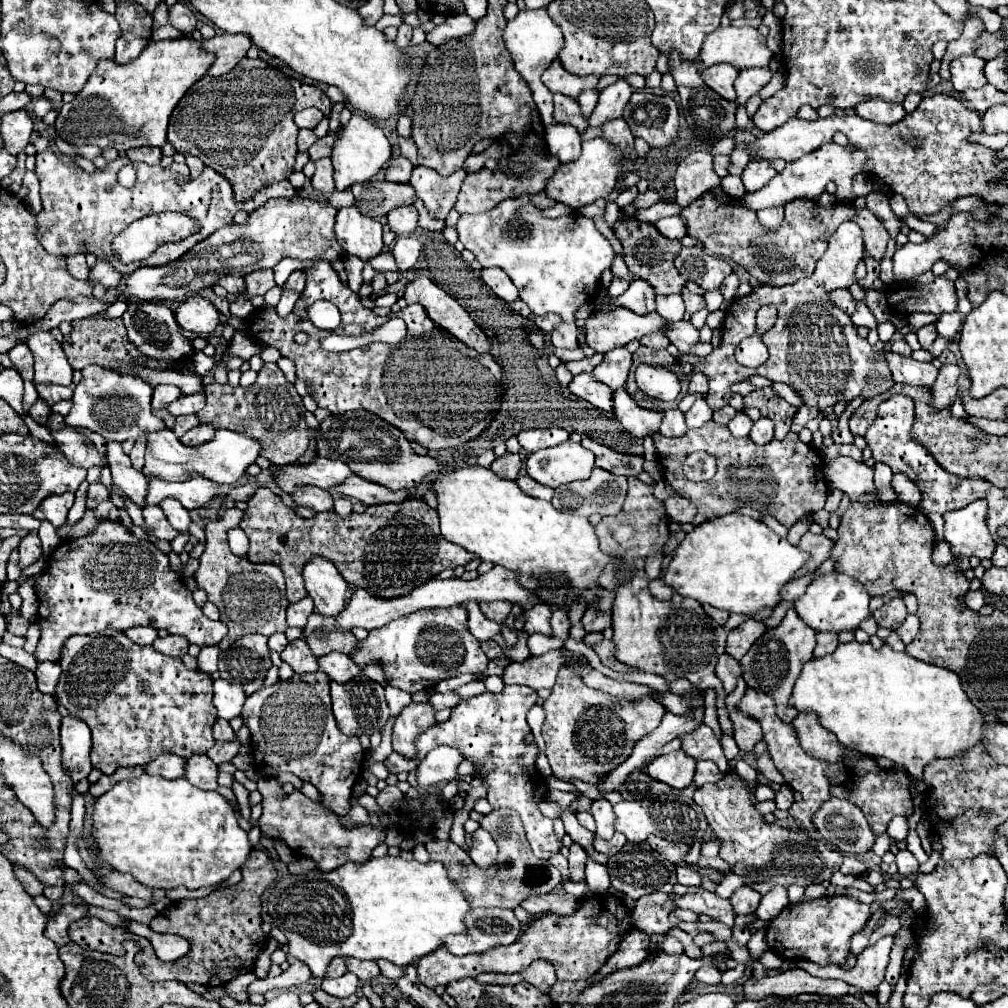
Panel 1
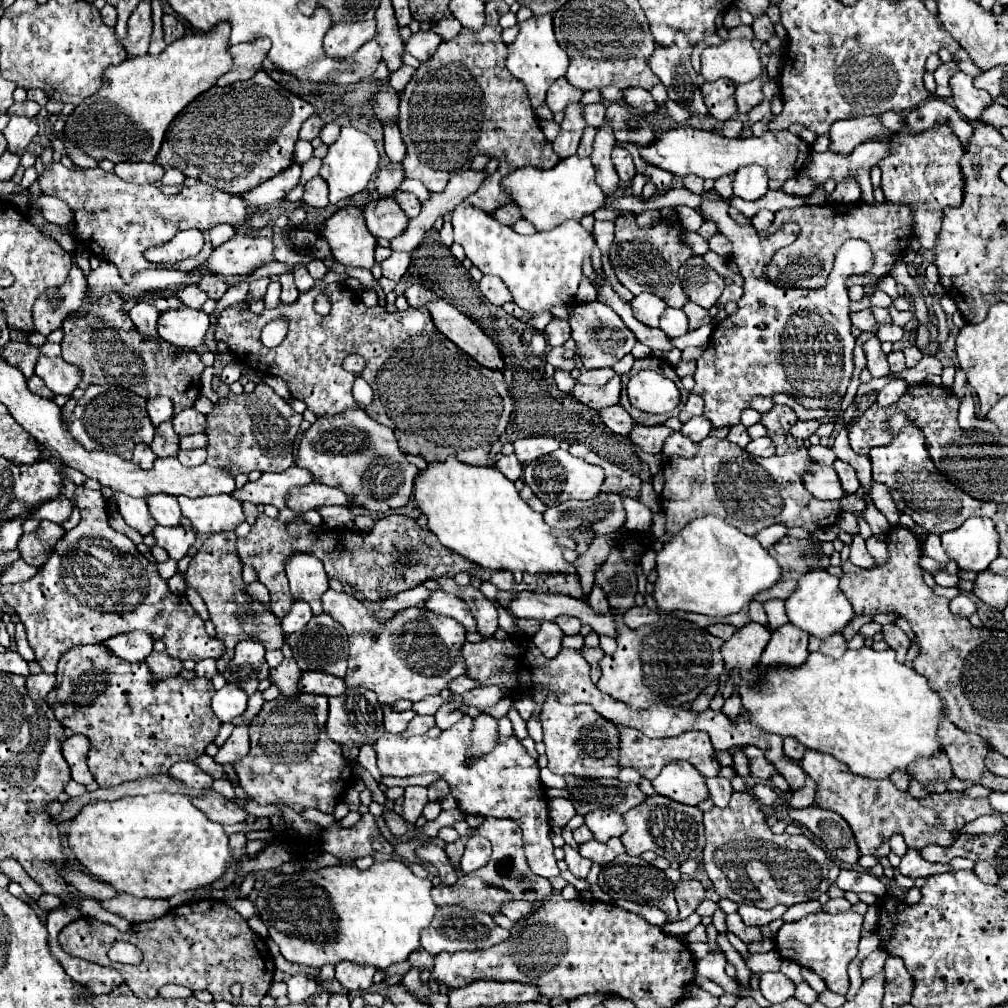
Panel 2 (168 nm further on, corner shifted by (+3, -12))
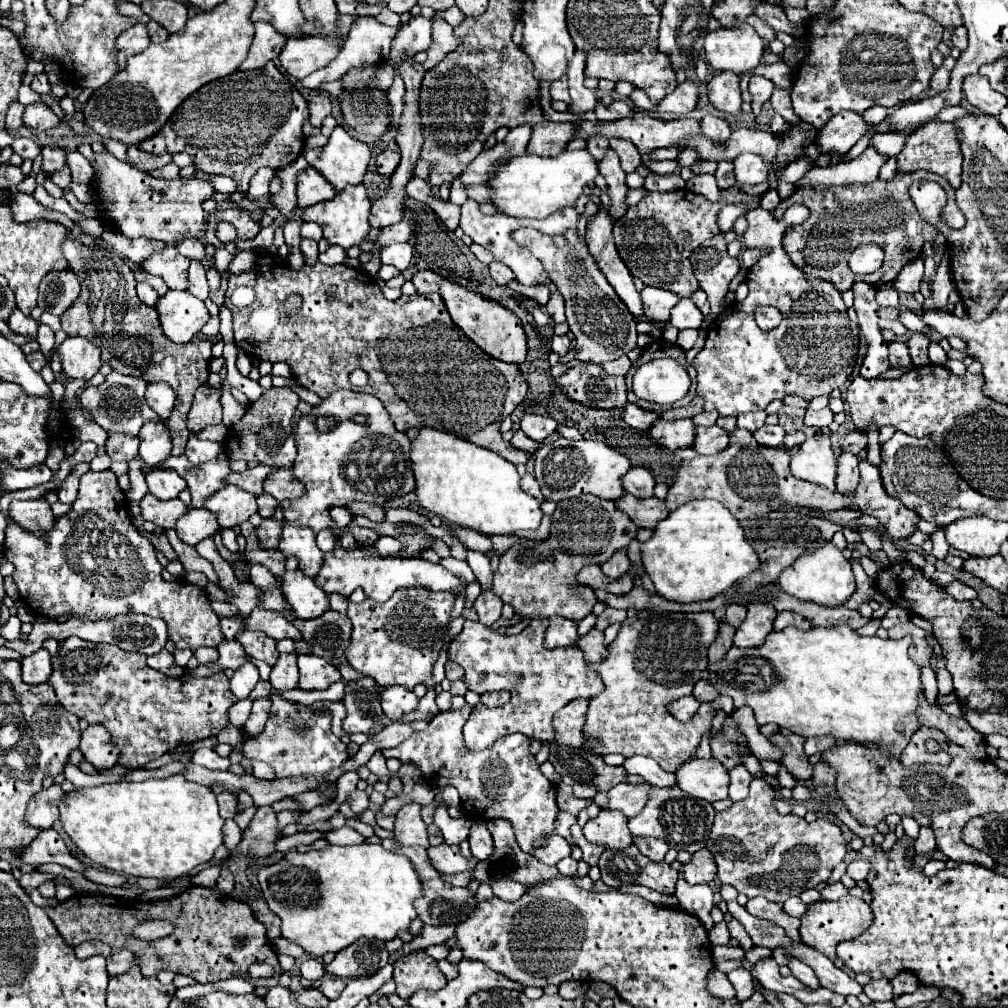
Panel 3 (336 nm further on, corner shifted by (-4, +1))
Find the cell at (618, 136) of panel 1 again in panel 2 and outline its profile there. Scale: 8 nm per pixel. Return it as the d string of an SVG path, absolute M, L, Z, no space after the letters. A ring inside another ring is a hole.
M615 146L613 148L613 164L615 164L615 170L617 170L621 180L631 180L637 174L635 166L633 166L631 152L625 150L623 146Z

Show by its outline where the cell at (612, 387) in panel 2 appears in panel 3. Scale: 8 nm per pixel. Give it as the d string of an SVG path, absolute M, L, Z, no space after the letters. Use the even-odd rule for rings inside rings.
M578 363L554 381L570 401L594 409L614 409L626 405L624 377L608 375L600 365Z

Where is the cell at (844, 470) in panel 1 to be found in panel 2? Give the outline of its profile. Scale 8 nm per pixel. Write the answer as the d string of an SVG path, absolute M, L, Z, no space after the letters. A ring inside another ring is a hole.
M811 464L807 476L803 476L803 482L807 482L807 490L819 500L841 500L845 496L833 466Z

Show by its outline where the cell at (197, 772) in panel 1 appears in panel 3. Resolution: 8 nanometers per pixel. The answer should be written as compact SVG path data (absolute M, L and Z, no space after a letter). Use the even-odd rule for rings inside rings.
M222 793L222 795L218 795L218 805L220 805L220 815L222 815L222 819L230 819L230 817L236 815L236 805L238 805L238 801L236 801L236 797L234 797L232 793Z

